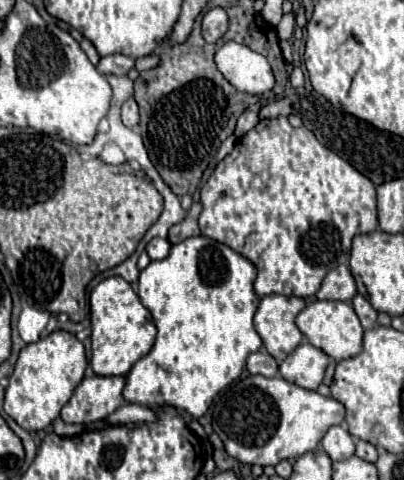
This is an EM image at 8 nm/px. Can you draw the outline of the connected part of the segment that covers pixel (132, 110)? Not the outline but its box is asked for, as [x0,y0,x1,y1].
[121,99,139,127]

